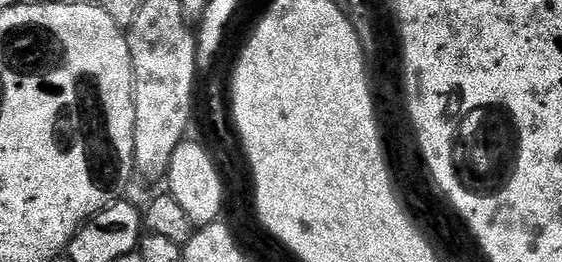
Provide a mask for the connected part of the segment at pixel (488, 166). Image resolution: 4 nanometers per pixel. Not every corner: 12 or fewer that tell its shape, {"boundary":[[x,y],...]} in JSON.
{"boundary":[[499,107],[457,115],[451,173],[469,193],[515,175],[521,131]]}

